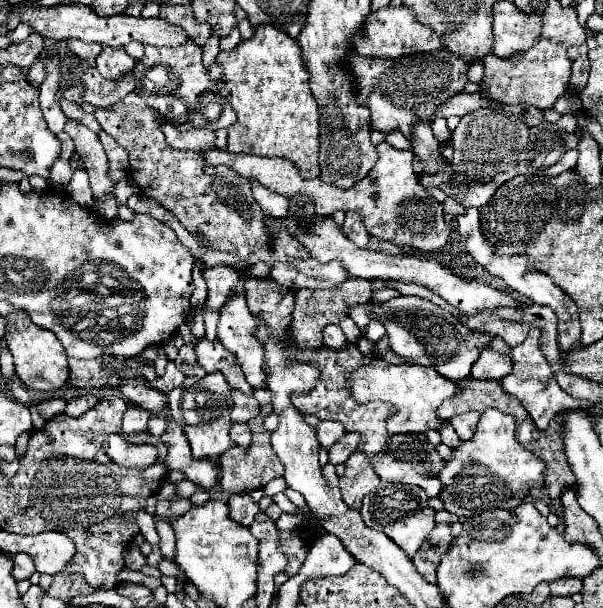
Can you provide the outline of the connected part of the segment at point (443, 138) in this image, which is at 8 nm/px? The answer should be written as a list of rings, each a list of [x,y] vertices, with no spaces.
[[[435,118],[435,120],[431,122],[431,128],[433,128],[435,138],[437,138],[441,144],[447,144],[447,140],[451,138],[451,132],[449,132],[449,128],[447,128],[447,124],[445,124],[445,118]]]

